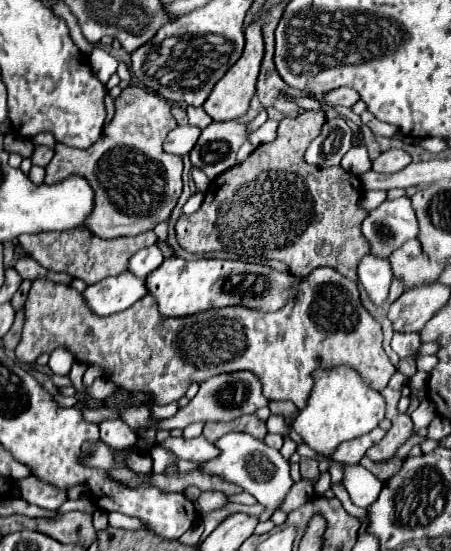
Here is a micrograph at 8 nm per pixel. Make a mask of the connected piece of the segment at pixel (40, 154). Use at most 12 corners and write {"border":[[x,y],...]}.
{"border":[[34,144],[32,164],[48,166],[54,156],[50,146]]}

